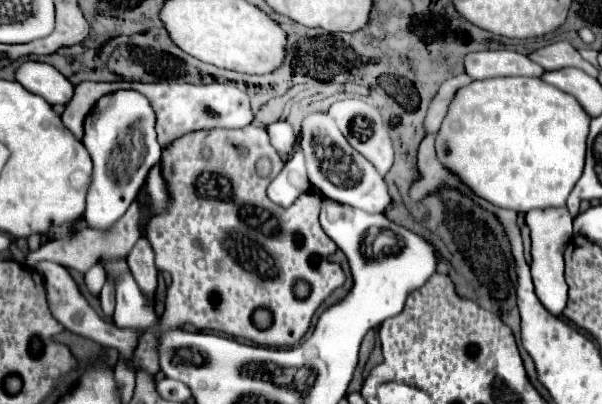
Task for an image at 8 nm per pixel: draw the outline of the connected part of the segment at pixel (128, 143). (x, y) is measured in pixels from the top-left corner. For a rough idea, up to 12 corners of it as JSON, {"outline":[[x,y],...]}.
{"outline":[[106,94],[82,142],[94,162],[84,220],[110,230],[160,160],[156,116]]}

